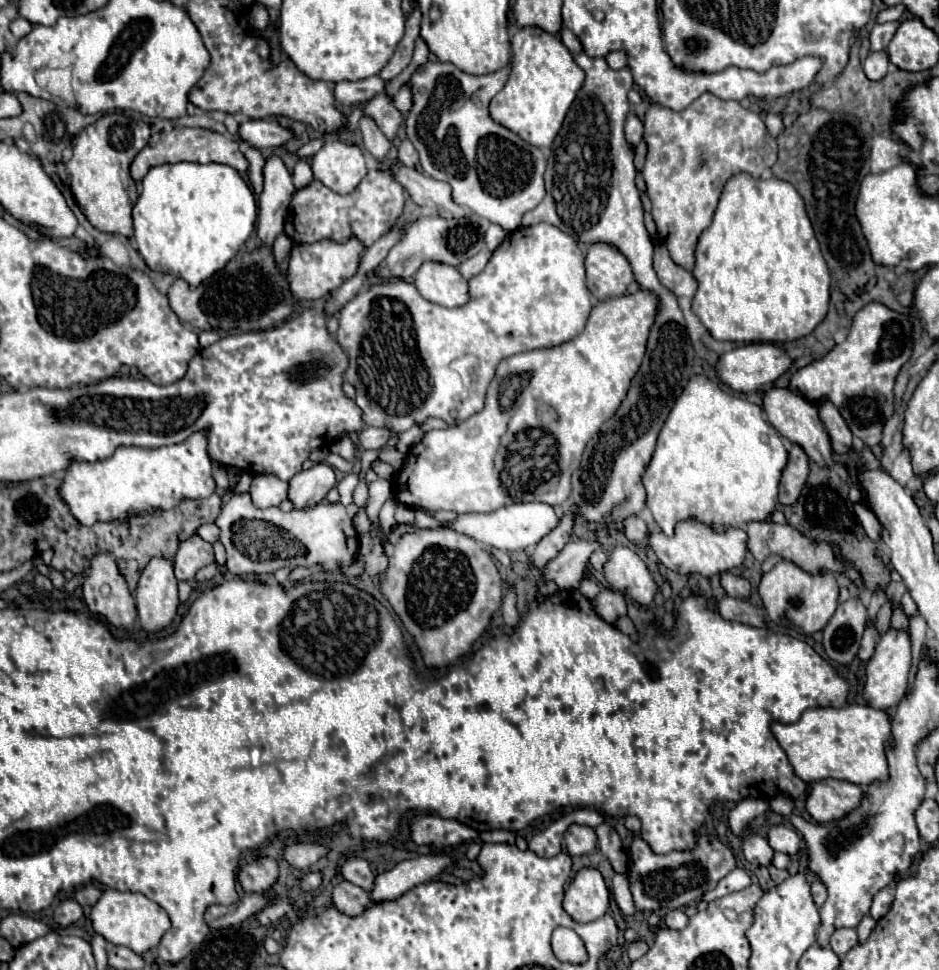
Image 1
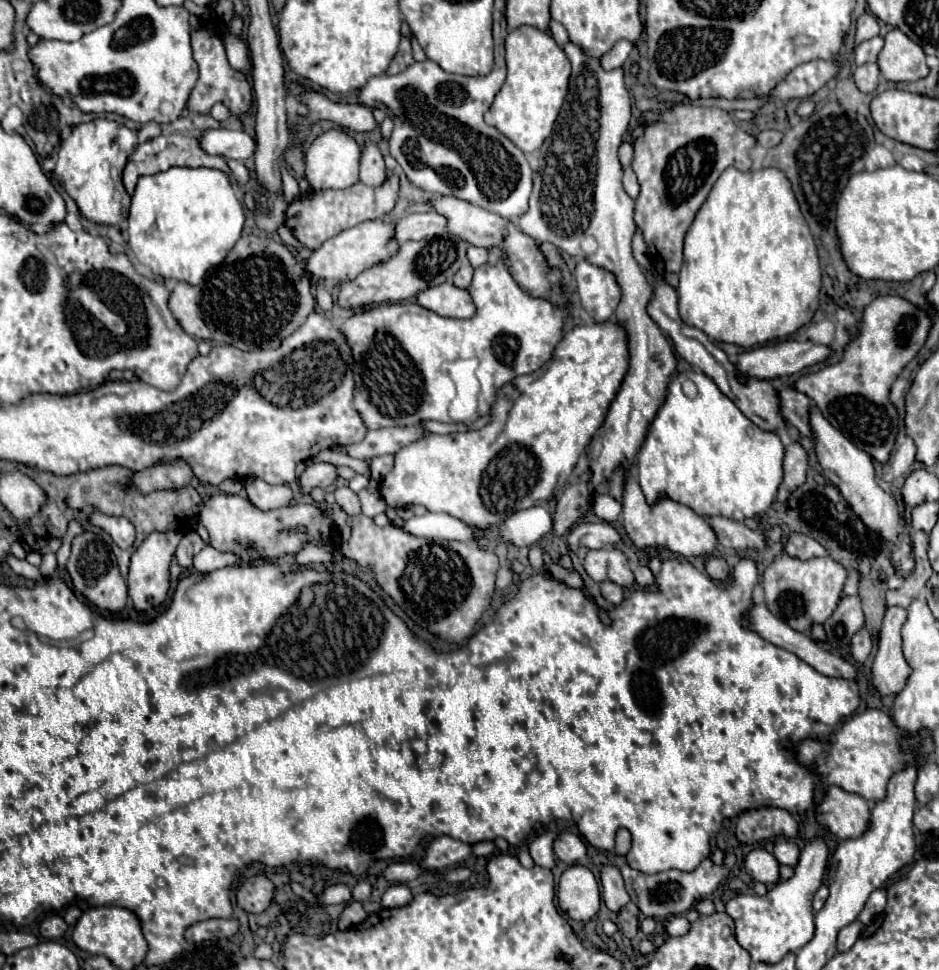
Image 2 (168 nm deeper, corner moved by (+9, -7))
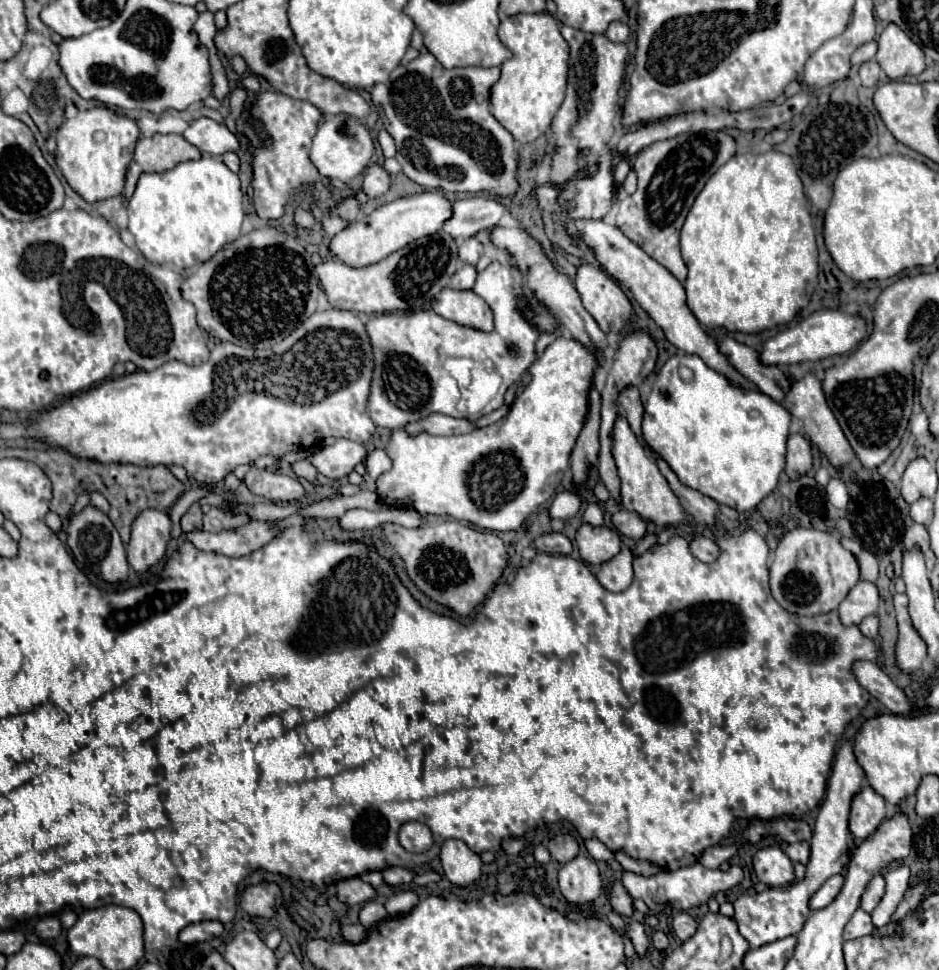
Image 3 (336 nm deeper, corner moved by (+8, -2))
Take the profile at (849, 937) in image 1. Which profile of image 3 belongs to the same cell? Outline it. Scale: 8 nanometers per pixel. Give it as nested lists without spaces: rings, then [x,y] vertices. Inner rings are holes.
[[[857,908],[857,912],[851,916],[851,920],[845,926],[845,940],[853,940],[853,938],[861,938],[873,932],[873,924],[871,924],[871,916],[867,912],[863,912],[861,908]]]

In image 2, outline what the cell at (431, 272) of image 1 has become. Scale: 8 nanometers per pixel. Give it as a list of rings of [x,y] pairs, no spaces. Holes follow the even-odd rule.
[[[452,283],[428,287],[416,295],[416,301],[442,317],[466,319],[476,311],[470,293],[466,289],[456,289],[456,285]]]

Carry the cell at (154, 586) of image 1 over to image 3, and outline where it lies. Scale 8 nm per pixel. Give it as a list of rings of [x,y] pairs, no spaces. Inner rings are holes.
[[[145,508],[131,526],[127,558],[135,572],[145,572],[165,558],[165,546],[171,538],[171,520],[165,512]]]

